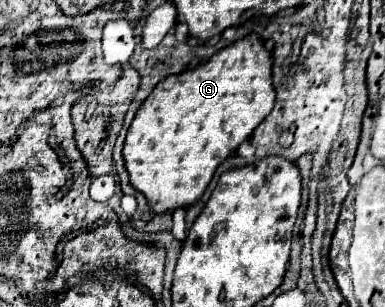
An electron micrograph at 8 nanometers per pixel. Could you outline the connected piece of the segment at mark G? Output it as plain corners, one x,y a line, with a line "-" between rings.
250,34
234,44
218,50
210,60
200,62
196,68
180,72
180,76
168,76
154,86
154,92
146,98
146,104
136,112
124,142
124,164
130,174
130,184
140,190
154,212
172,212
194,204
212,180
214,170
226,160
266,118
274,106
272,86
272,52
264,48
264,40
258,34

